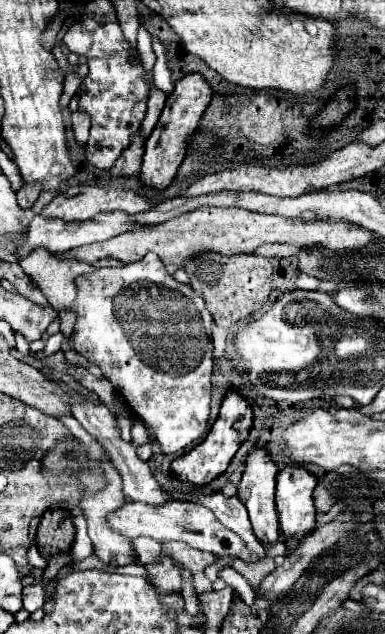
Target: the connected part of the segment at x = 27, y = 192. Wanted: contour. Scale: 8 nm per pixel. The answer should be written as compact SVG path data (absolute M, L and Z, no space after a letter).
M40 185L23 186L16 192L16 198L19 206L22 209L30 209L38 199L41 192L42 187L40 187Z

